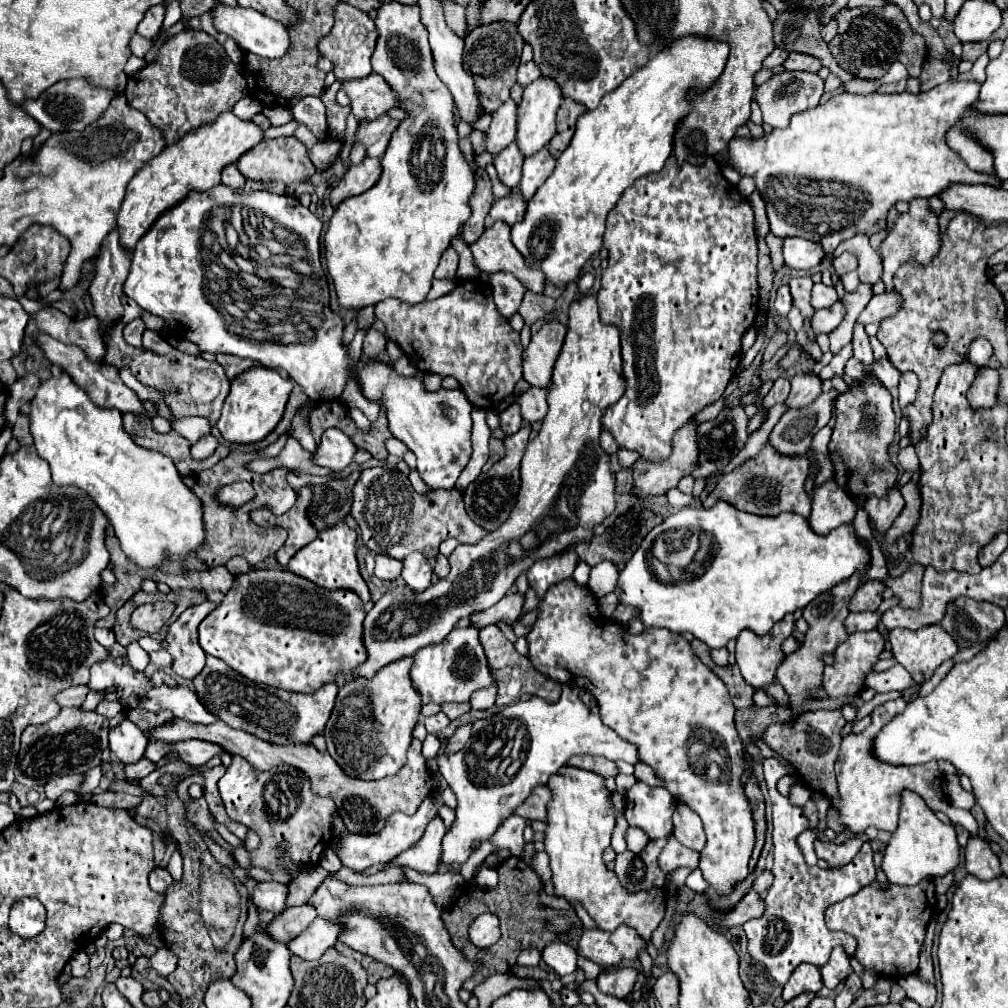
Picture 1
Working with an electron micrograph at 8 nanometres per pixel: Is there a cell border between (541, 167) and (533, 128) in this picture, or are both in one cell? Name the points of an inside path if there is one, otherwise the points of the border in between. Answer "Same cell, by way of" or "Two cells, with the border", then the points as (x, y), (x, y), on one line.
Two cells, with the border (525, 158), (532, 156), (534, 153), (540, 152), (540, 149), (543, 149), (545, 146), (548, 146)

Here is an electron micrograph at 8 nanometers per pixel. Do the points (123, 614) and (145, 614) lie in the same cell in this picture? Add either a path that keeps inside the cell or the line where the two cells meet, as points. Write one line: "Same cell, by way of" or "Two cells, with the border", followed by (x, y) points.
Two cells, with the border (147, 634), (132, 627), (130, 617), (136, 610), (136, 607), (140, 605), (160, 603)

